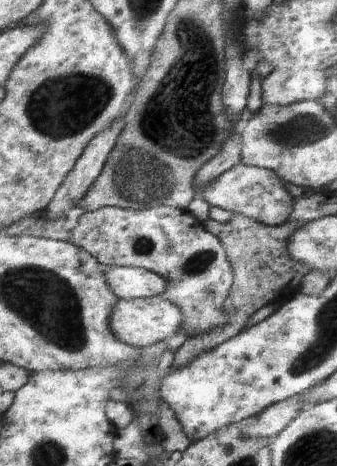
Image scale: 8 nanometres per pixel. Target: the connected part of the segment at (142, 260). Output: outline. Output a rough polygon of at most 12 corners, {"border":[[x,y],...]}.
{"border":[[85,211],[70,243],[165,278],[181,332],[227,322],[233,272],[191,212]]}

